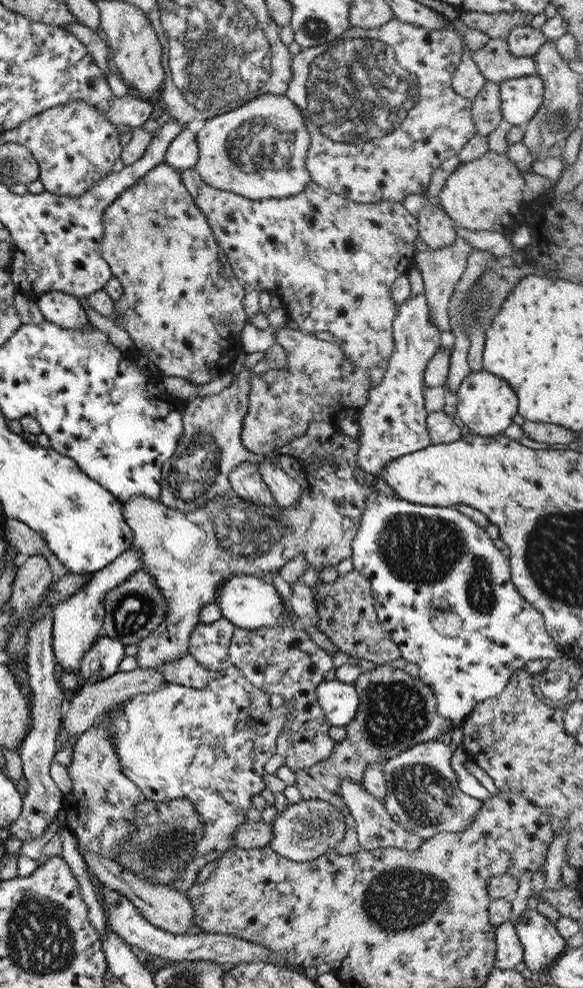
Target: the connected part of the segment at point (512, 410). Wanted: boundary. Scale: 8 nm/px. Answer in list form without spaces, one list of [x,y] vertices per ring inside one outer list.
[[[485,369],[469,371],[469,374],[457,385],[456,421],[461,426],[469,428],[470,433],[481,437],[491,437],[503,433],[516,414],[518,398],[513,390],[497,376],[489,374]]]

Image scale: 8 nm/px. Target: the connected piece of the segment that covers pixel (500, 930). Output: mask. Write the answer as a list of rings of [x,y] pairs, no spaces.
[[[503,922],[493,930],[495,951],[492,969],[512,970],[522,960],[522,948],[511,922]]]

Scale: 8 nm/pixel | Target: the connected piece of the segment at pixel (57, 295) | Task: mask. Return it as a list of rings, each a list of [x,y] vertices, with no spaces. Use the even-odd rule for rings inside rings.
[[[56,290],[33,296],[45,321],[68,329],[93,328],[88,322],[77,297]]]

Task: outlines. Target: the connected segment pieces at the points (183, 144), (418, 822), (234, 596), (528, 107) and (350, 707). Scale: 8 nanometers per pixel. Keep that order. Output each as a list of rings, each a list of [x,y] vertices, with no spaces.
[[[185,127],[177,132],[175,138],[168,144],[163,163],[168,164],[178,172],[192,168],[197,162],[198,150],[195,135]]]
[[[441,740],[420,742],[382,764],[386,796],[382,801],[386,813],[409,834],[422,840],[437,833],[458,834],[475,817],[481,801],[464,794],[457,787],[451,771],[451,750]]]
[[[245,574],[231,576],[229,580],[225,580],[219,585],[214,600],[222,618],[228,620],[237,628],[255,630],[272,626],[292,626],[289,606],[286,606],[286,602],[280,599],[275,587],[267,580],[255,576],[245,576]]]
[[[535,74],[503,80],[498,86],[500,113],[513,127],[524,126],[543,102],[542,80]]]
[[[323,680],[314,690],[317,704],[330,725],[344,727],[353,720],[359,699],[353,684]]]

